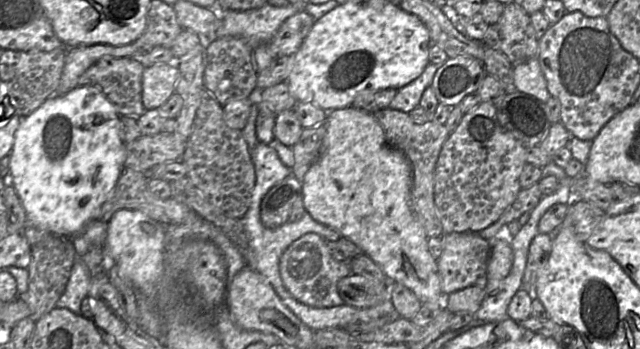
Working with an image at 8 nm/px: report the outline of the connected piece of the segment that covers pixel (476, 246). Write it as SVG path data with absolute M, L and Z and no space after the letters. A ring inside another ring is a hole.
M452 232L443 234L442 238L443 250L441 256L437 260L437 266L441 281L441 290L443 297L445 298L447 295L453 292L474 285L479 277L486 275L493 242L489 242L488 240L479 236L478 232Z

